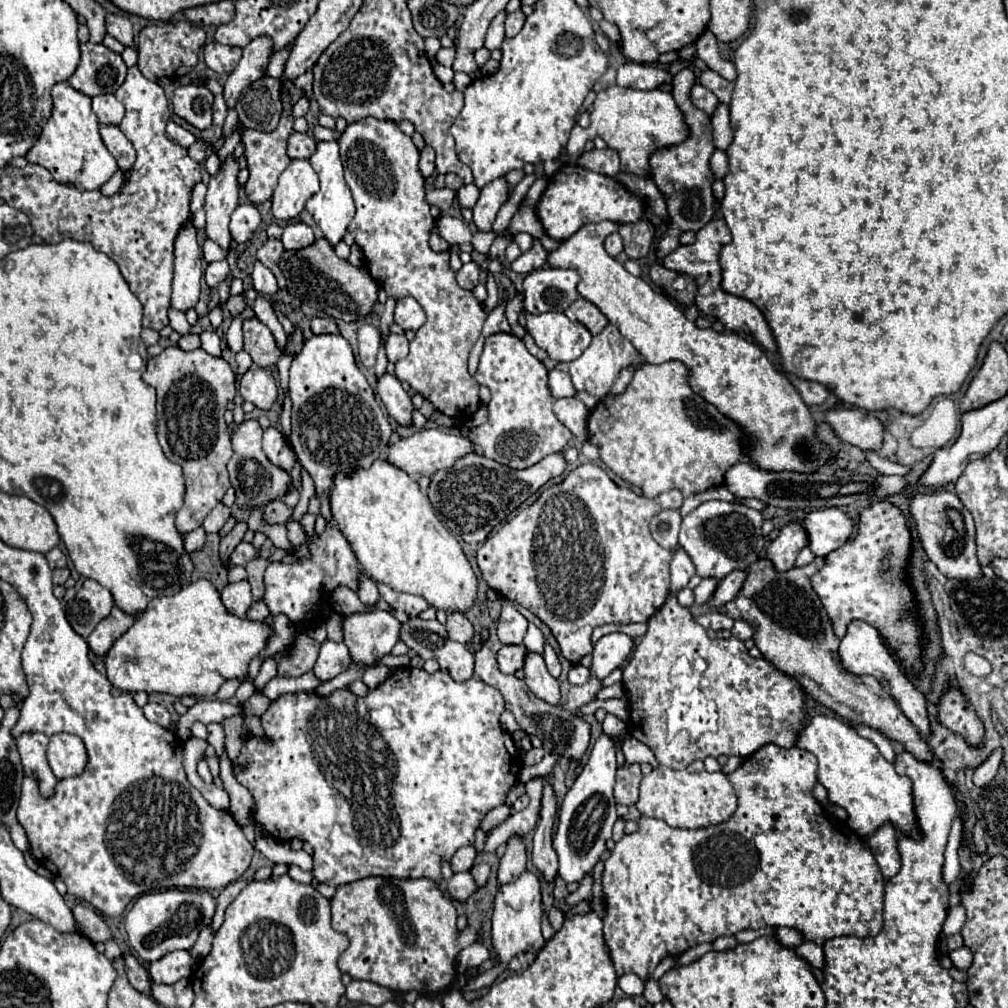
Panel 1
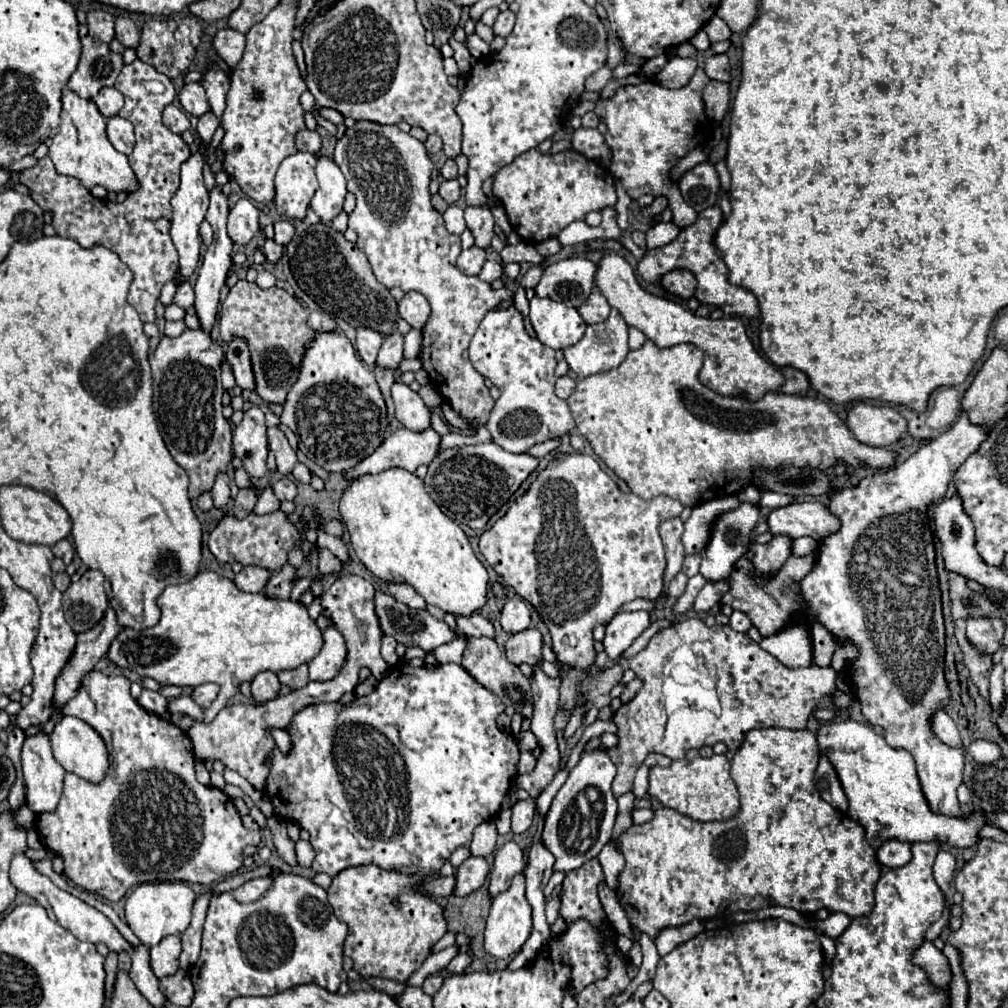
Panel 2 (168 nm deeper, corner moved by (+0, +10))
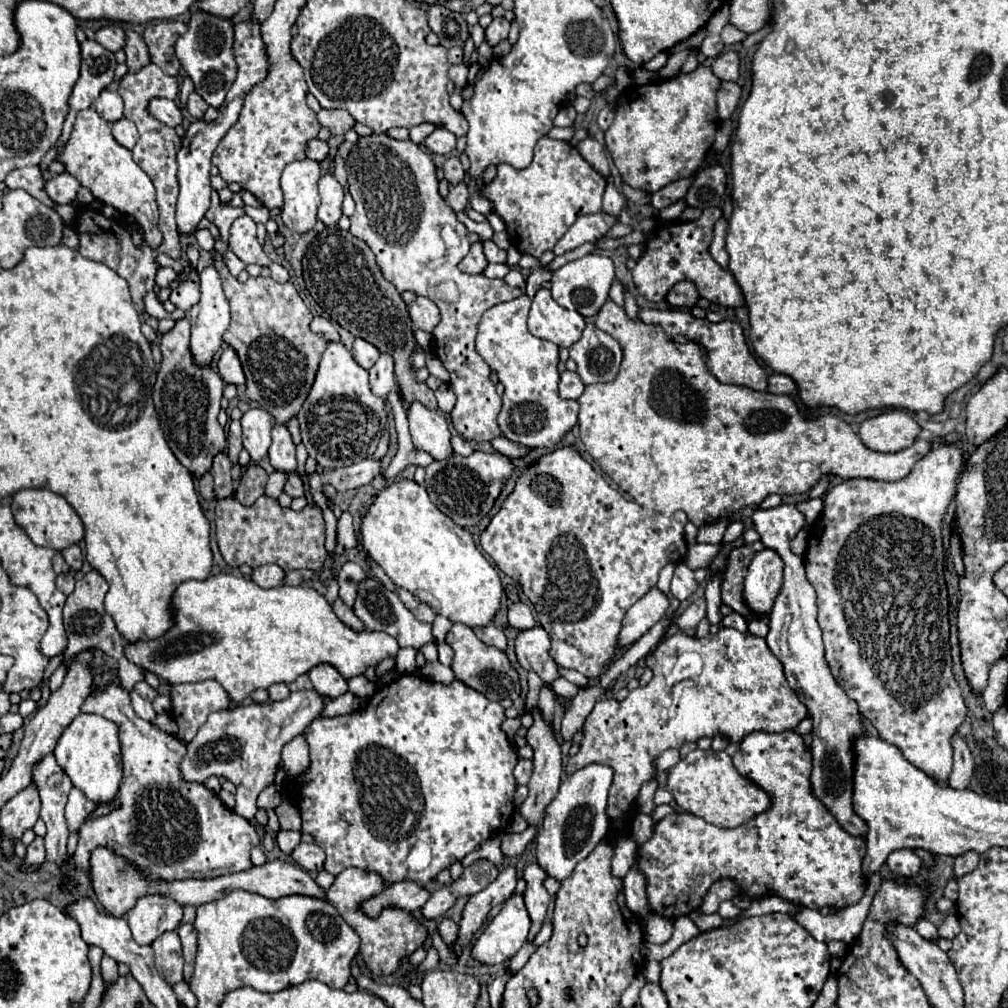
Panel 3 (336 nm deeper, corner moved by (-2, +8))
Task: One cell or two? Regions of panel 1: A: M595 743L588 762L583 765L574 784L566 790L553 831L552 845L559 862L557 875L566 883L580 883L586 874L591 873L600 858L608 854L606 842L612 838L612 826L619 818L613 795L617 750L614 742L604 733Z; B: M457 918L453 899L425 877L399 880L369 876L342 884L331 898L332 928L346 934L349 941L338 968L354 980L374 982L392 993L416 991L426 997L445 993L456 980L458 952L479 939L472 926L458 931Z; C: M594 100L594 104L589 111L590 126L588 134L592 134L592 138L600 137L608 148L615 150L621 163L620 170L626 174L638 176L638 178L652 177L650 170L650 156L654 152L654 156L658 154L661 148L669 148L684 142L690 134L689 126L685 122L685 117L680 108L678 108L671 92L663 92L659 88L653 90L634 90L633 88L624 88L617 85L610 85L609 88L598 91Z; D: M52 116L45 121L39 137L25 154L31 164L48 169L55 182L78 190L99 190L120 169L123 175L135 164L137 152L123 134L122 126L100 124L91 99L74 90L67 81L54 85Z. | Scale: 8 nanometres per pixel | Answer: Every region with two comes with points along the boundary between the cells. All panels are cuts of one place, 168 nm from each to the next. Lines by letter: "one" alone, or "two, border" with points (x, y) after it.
A: one
B: one
C: one
D: two, border (100, 124), (98, 131), (103, 144), (119, 168)

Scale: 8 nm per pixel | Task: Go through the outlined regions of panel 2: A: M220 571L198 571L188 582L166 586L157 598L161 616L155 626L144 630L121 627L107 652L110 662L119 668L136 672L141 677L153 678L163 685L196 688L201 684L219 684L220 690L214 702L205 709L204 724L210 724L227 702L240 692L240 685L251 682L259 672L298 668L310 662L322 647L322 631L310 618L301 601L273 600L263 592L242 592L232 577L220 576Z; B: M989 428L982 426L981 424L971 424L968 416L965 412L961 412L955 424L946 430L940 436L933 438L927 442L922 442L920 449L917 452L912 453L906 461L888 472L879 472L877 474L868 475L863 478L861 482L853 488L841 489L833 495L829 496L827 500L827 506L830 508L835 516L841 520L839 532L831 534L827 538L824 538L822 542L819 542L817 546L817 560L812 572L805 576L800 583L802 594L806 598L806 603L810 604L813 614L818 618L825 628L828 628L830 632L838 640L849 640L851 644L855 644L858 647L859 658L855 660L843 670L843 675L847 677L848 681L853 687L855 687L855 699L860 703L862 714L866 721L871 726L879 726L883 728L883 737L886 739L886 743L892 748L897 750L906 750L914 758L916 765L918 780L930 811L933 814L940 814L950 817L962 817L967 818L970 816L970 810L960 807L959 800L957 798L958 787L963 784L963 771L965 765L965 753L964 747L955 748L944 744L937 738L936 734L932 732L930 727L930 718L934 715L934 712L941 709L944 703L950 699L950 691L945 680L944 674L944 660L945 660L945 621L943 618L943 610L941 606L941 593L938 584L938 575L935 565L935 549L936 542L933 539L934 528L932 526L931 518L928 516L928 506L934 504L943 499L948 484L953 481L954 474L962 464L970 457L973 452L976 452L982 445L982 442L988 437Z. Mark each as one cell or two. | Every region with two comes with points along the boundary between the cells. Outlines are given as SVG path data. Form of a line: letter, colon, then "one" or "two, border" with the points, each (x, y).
A: one
B: one

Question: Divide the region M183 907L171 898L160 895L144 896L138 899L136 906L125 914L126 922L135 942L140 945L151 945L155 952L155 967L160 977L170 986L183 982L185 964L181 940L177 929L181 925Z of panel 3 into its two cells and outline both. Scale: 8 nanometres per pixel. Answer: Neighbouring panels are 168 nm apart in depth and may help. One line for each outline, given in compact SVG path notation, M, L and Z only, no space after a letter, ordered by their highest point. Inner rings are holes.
M160 895L144 896L125 914L135 942L151 945L160 935L177 930L181 925L183 907L171 898Z
M171 930L160 935L151 946L155 952L155 967L160 977L172 987L183 982L185 961L178 931Z

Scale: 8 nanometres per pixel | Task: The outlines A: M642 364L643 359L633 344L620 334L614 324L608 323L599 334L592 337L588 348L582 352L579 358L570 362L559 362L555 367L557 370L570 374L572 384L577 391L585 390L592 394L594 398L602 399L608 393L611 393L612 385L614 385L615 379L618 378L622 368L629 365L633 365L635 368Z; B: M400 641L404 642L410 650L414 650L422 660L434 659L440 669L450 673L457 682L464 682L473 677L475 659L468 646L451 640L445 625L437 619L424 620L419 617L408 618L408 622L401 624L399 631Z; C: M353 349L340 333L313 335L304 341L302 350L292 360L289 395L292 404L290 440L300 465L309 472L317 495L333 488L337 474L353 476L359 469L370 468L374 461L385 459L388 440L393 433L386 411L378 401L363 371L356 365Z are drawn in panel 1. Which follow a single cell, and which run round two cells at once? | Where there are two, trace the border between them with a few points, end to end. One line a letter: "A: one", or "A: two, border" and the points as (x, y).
A: one
B: one
C: one

